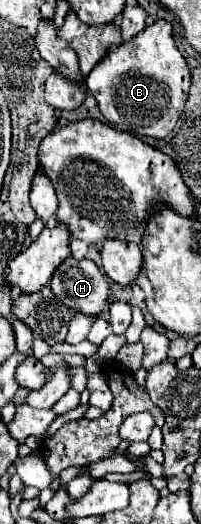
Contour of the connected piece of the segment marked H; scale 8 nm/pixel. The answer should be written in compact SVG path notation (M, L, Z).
M66 257L66 261L56 267L50 289L72 311L92 317L100 315L110 295L108 281L98 265L90 259L76 261L74 257Z

